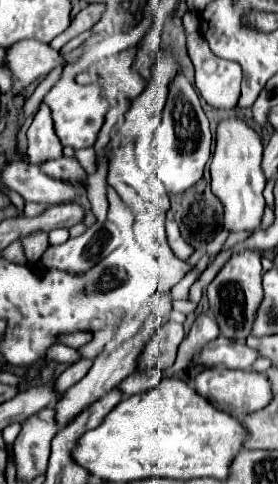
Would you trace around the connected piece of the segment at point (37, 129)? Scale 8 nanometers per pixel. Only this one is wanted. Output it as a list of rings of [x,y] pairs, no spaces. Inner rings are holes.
[[[46,103],[40,105],[28,129],[28,155],[30,155],[30,163],[34,165],[40,165],[48,159],[62,157],[62,143],[54,133],[52,111]]]

